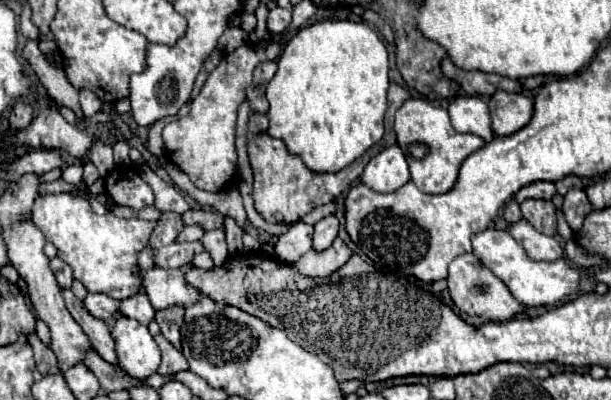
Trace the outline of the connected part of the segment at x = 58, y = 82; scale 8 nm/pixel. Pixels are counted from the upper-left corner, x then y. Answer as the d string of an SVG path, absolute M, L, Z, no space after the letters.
M28 40L28 44L24 46L24 58L30 62L30 66L34 68L40 84L46 88L48 96L64 108L70 108L78 118L84 118L82 108L80 108L80 100L76 98L76 88L68 82L66 74L62 68L54 68L46 62L46 58L42 56L40 48L36 46L36 42Z

